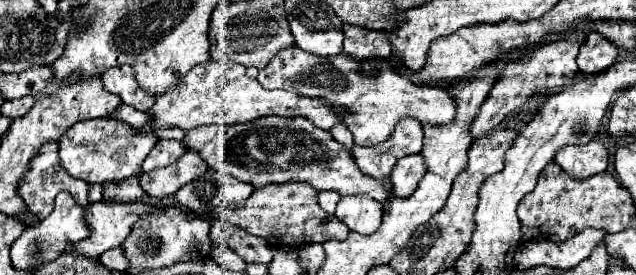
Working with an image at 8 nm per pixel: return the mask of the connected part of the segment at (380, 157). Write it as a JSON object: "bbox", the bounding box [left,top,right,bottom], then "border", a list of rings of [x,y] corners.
{"bbox":[352,119,422,181],"border":[[[400,119],[392,137],[376,147],[354,145],[352,157],[360,171],[372,179],[390,181],[392,167],[400,157],[416,155],[422,151],[422,125],[418,119]]]}

